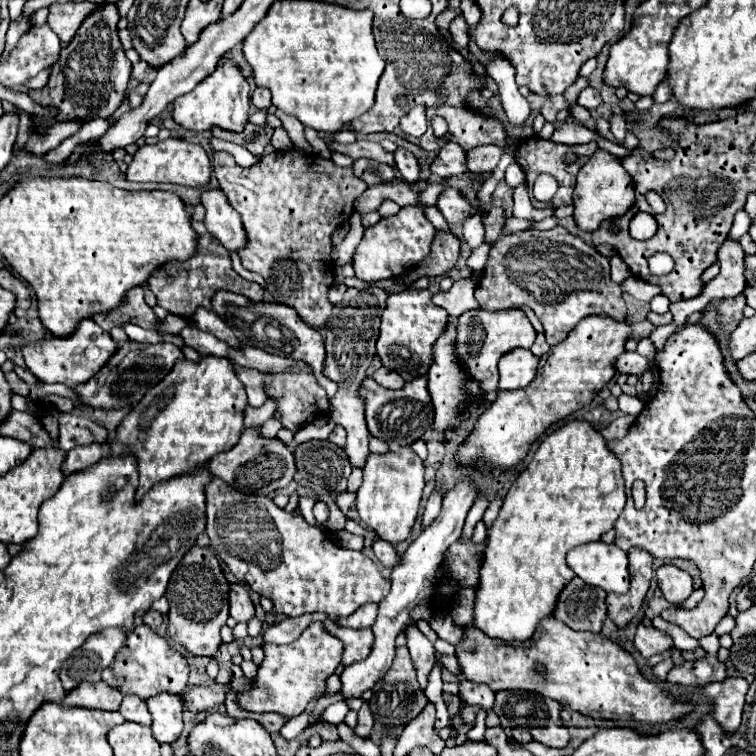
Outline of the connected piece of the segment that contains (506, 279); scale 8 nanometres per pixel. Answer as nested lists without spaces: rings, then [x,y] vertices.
[[[490,208],[484,220],[486,244],[490,244],[488,260],[482,270],[482,280],[476,286],[476,300],[484,310],[503,310],[516,305],[528,306],[540,318],[550,346],[560,344],[568,332],[584,318],[594,314],[610,316],[612,320],[626,320],[626,302],[622,298],[622,288],[610,280],[610,260],[602,256],[594,246],[586,244],[580,236],[570,234],[566,228],[556,226],[552,230],[526,230],[526,232],[504,232],[506,214],[504,208]]]

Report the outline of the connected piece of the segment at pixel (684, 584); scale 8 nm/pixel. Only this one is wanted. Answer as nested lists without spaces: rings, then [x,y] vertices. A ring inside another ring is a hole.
[[[664,564],[656,570],[656,578],[658,578],[658,586],[664,594],[664,598],[670,604],[682,604],[690,594],[692,594],[692,578],[688,572],[672,566],[672,564]]]

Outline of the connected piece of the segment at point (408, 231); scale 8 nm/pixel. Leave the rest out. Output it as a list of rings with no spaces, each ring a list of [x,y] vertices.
[[[428,186],[426,190],[418,192],[418,206],[404,206],[398,214],[380,218],[374,226],[364,230],[364,236],[354,252],[354,270],[360,280],[376,282],[382,278],[396,278],[402,276],[406,270],[414,268],[420,260],[430,254],[432,240],[436,236],[436,228],[428,222],[422,204],[434,204],[440,190],[448,186]]]

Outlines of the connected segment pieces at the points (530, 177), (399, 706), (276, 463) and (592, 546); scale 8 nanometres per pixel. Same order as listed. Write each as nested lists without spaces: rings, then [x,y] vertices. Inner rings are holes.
[[[552,140],[538,142],[534,154],[518,152],[516,162],[526,174],[528,188],[534,186],[536,178],[540,174],[552,174],[558,182],[558,192],[552,198],[552,202],[546,202],[548,206],[564,206],[572,202],[572,192],[576,184],[576,174],[578,170],[586,164],[586,160],[594,154],[596,142],[582,144],[582,146],[566,146],[566,144],[554,144]],[[574,152],[576,162],[566,162],[566,154]]]
[[[400,646],[396,648],[396,658],[394,658],[394,664],[392,668],[386,672],[386,676],[382,678],[382,684],[388,684],[390,688],[372,688],[372,698],[368,700],[370,704],[370,710],[374,714],[374,728],[376,730],[382,730],[382,732],[372,732],[376,738],[376,734],[382,738],[382,734],[390,732],[390,734],[400,734],[400,730],[412,720],[416,718],[416,714],[422,712],[422,708],[428,704],[428,698],[426,694],[422,692],[418,680],[416,680],[416,670],[414,670],[414,664],[412,664],[412,658],[410,658],[410,652],[406,646]]]
[[[256,426],[256,428],[246,428],[238,444],[234,444],[230,450],[216,454],[208,462],[208,470],[212,472],[212,476],[222,478],[240,492],[268,496],[286,488],[294,480],[296,464],[292,450],[280,438],[266,438],[260,434],[260,426]]]
[[[602,540],[580,544],[568,552],[568,566],[586,584],[606,592],[628,592],[628,556],[616,544]]]

